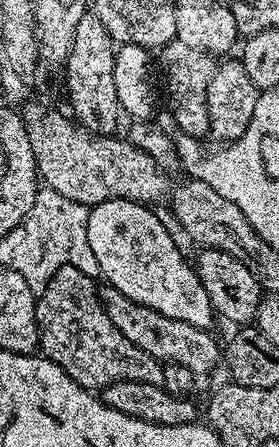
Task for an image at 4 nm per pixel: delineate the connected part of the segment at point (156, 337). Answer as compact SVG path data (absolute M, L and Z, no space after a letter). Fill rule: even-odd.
M109 284L101 287L100 301L104 312L108 312L108 320L112 320L116 328L120 328L124 340L132 340L136 348L148 352L148 356L152 356L157 362L182 364L195 376L202 376L220 366L220 342L218 346L210 330L184 324L184 320L172 320L172 316L164 316L164 312L156 312L156 308L148 308L136 300L128 300L124 292Z

